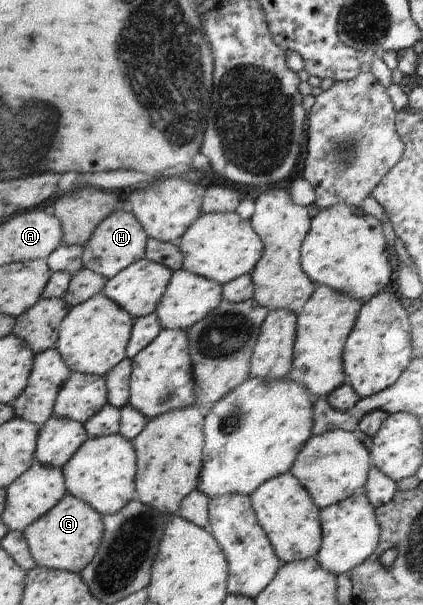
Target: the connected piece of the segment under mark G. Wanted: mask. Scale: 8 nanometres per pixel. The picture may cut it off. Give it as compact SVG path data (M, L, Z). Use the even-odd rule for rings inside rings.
M68 493L55 508L23 533L38 566L81 574L98 555L105 534L103 520L101 513Z

